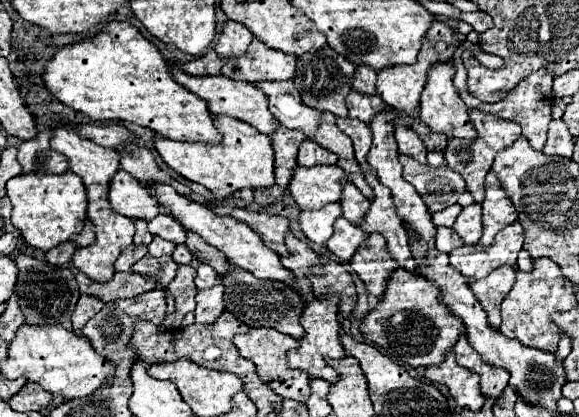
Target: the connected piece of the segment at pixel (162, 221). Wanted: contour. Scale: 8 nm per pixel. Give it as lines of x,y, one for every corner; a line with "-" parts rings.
159,214
157,218
149,220
147,230
153,236
159,236
159,238
169,240
173,244
183,244
185,242
185,228
177,220
173,220
169,214

